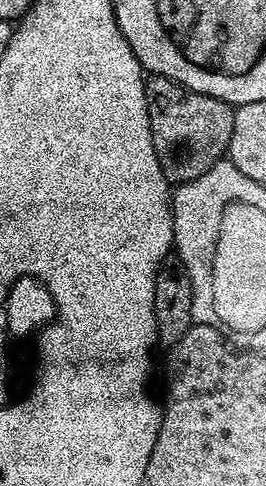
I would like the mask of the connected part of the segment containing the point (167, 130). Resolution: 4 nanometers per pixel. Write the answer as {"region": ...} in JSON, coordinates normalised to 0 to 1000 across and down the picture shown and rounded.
{"region":[[[560,158],[545,167],[541,187],[556,208],[579,313],[594,321],[609,354],[632,364],[635,377],[673,379],[729,370],[853,319],[865,280],[880,280],[880,239],[887,237],[883,224],[857,212],[805,198],[774,198],[759,189],[729,189],[635,160]]]}

